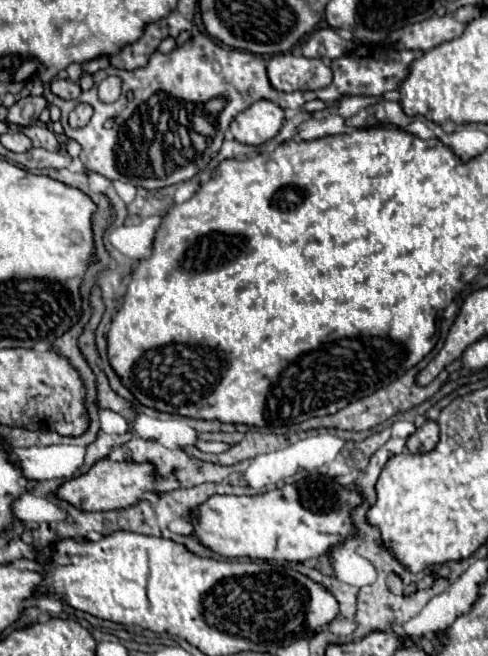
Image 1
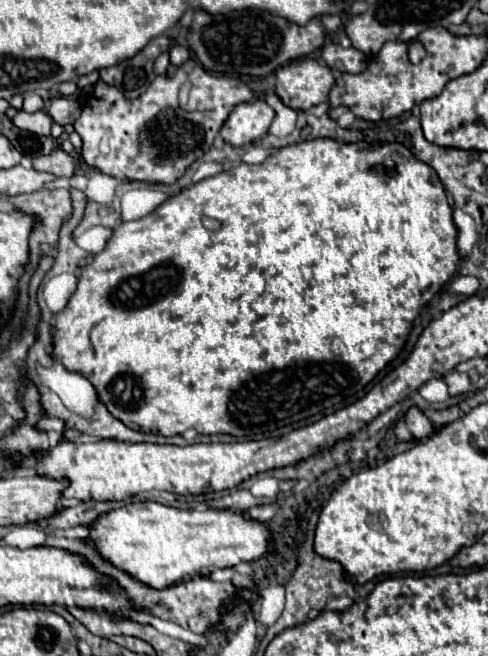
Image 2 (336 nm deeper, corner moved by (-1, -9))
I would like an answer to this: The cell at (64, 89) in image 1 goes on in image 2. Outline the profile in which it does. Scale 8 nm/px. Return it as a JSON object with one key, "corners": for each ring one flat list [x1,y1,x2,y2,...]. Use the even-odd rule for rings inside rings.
{"corners":[[59,96,59,98,51,100,47,112,57,124,67,126,67,124,75,124,75,118,79,118,79,114,81,114,81,106,75,98]]}

